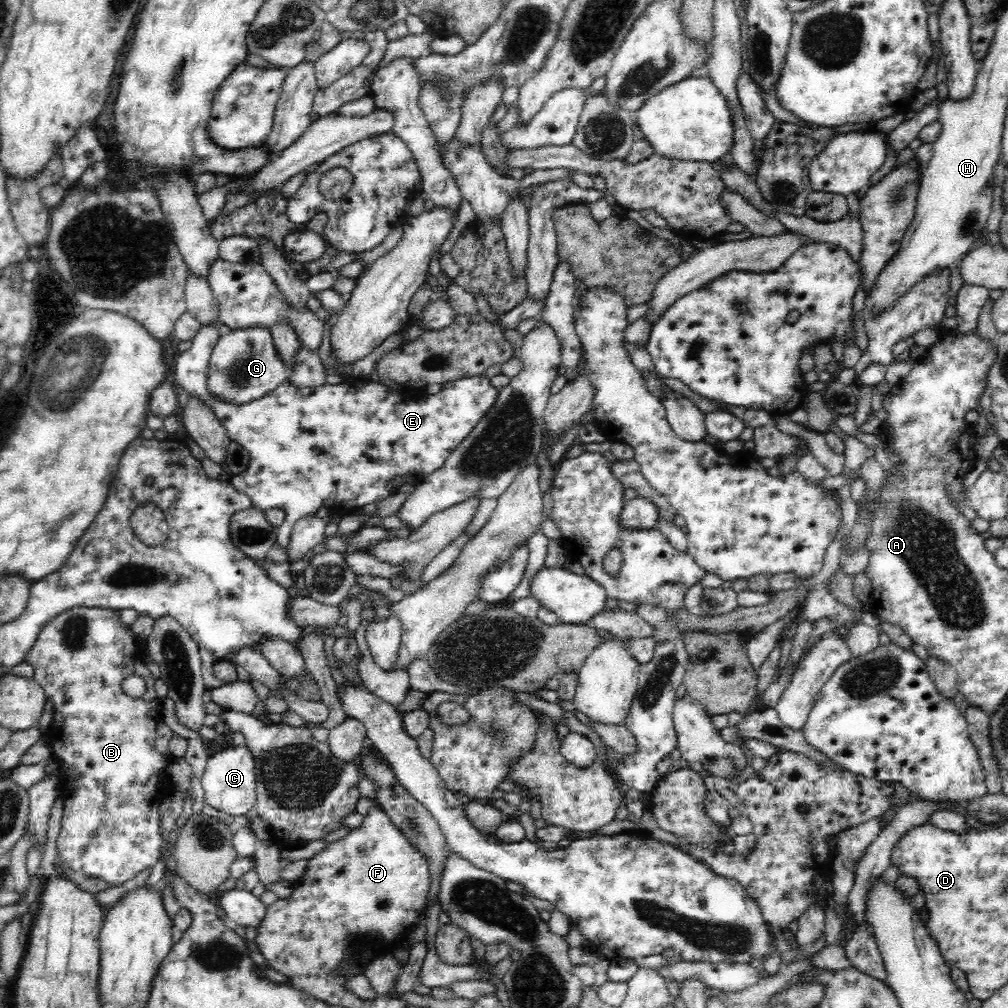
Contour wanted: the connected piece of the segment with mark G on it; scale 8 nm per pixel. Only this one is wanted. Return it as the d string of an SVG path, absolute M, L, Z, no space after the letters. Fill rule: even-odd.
M252 327L229 330L217 340L208 365L207 385L210 395L236 404L256 401L285 382L286 367L276 355L276 347L268 329Z

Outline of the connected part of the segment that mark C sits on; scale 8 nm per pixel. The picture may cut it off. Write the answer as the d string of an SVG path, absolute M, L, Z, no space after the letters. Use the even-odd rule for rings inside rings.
M246 745L227 747L207 760L200 777L204 789L204 802L224 814L236 817L239 822L244 821L257 799L255 777L254 757L248 747Z

